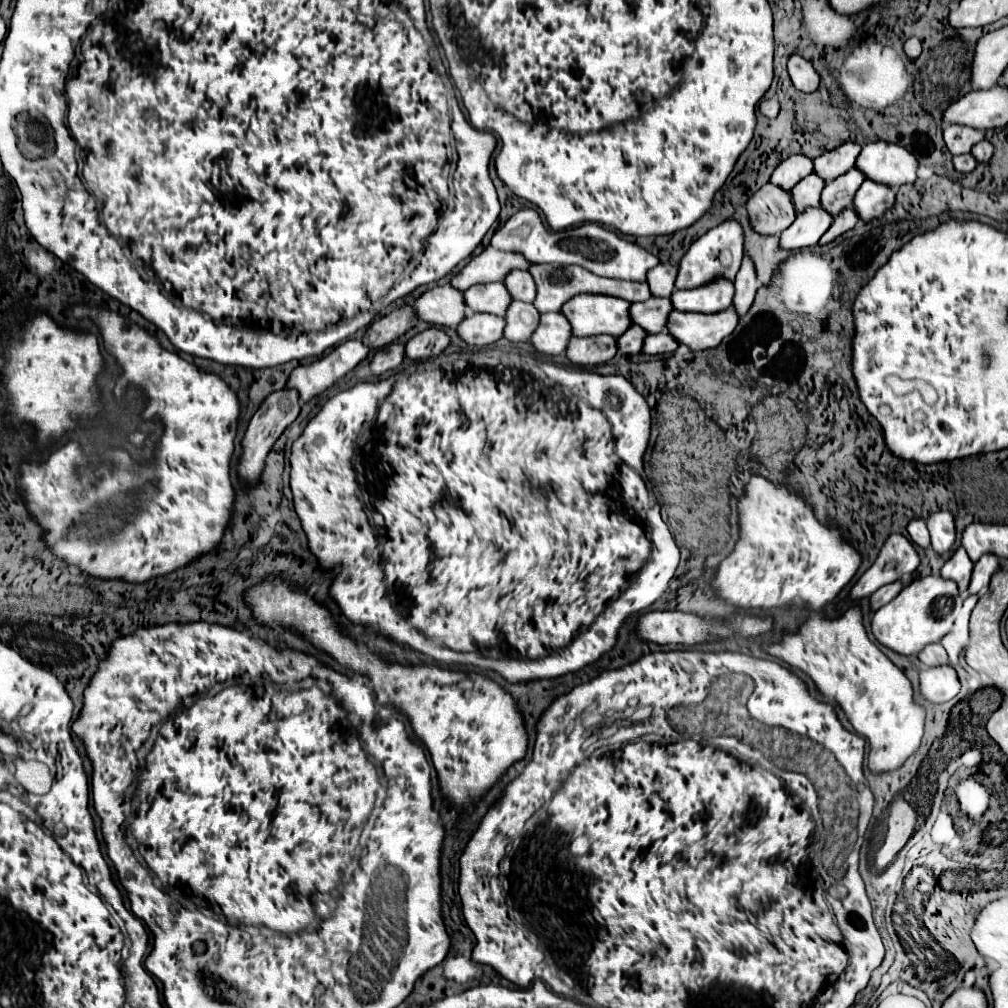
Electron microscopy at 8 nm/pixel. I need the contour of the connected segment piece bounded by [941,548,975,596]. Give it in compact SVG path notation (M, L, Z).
M957 548L953 558L941 568L941 576L955 580L959 584L959 590L963 596L967 596L969 584L971 584L971 576L973 576L973 566L975 562L969 558L965 548Z

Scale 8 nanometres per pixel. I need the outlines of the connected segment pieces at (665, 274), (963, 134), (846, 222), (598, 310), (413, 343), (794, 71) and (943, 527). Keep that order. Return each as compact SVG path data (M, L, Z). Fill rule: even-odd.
M659 264L647 274L649 288L653 288L653 296L671 296L675 290L675 280L677 280L677 266L675 264Z
M945 124L943 138L951 154L965 154L965 152L971 152L973 144L985 138L985 130L961 126L961 124Z
M845 208L843 212L839 212L839 214L835 216L835 222L833 222L833 226L827 230L827 234L823 234L821 244L827 244L827 242L835 240L835 238L837 238L837 236L841 236L843 232L851 230L857 222L859 222L857 212L855 212L853 208Z
M577 294L561 312L573 326L573 336L621 336L631 328L631 302L605 294Z
M431 326L431 328L419 332L417 336L413 336L405 344L405 352L407 352L407 358L421 360L421 358L439 356L449 344L451 344L451 338L441 328Z
M793 54L793 56L789 58L787 70L789 70L791 82L793 82L793 86L795 86L797 90L807 92L807 94L817 92L821 80L819 80L819 74L815 72L815 68L813 68L813 64L811 64L809 60Z
M935 512L927 518L929 522L929 532L933 534L933 550L937 554L949 552L957 540L957 528L955 528L955 518L951 512Z

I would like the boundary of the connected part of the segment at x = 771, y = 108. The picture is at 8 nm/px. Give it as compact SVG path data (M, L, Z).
M777 98L761 100L759 110L761 110L761 114L763 114L763 116L767 116L767 118L775 118L775 116L779 114L779 100L777 100Z

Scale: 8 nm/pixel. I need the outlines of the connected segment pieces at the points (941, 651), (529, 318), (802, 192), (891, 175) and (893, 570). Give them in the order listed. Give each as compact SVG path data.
M935 642L935 644L927 644L919 652L919 660L927 666L939 666L939 664L947 664L947 654L945 654L945 648Z
M521 300L511 302L511 306L505 314L505 320L507 320L505 338L511 342L527 342L533 336L533 332L537 330L539 318L541 318L541 314L537 312L537 308L533 304L527 304Z
M811 172L809 176L805 176L793 188L793 202L795 202L797 212L805 210L805 206L817 206L823 188L825 188L825 180L817 172Z
M877 140L863 146L855 166L863 170L867 178L897 188L917 180L919 162L905 146Z
M891 534L881 548L875 564L859 578L859 582L851 588L849 598L859 600L863 596L871 596L881 586L895 582L907 574L913 574L921 564L921 558L913 546L913 542L903 534Z

